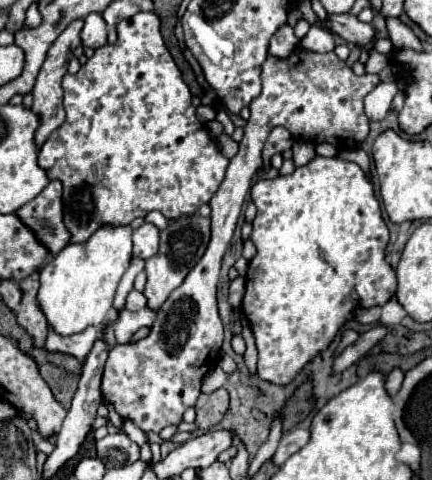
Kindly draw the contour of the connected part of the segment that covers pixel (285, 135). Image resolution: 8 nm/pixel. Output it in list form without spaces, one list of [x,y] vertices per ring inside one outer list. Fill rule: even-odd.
[[[274,127],[264,143],[264,151],[262,151],[262,159],[264,159],[264,169],[272,169],[270,167],[270,159],[276,153],[284,153],[286,149],[290,149],[294,145],[294,139],[290,135],[290,131],[286,127]]]

